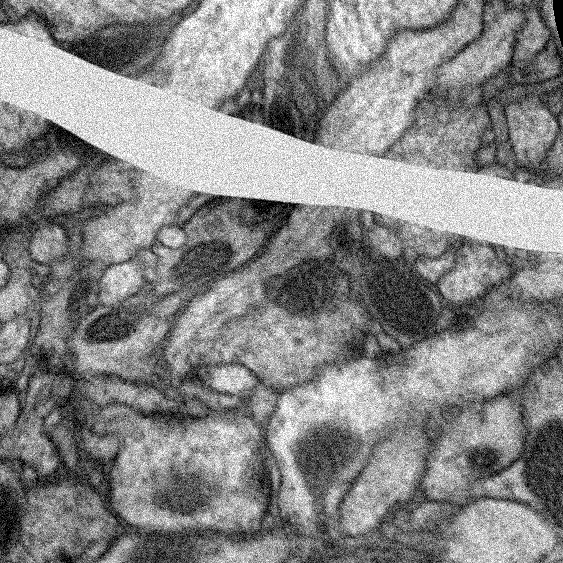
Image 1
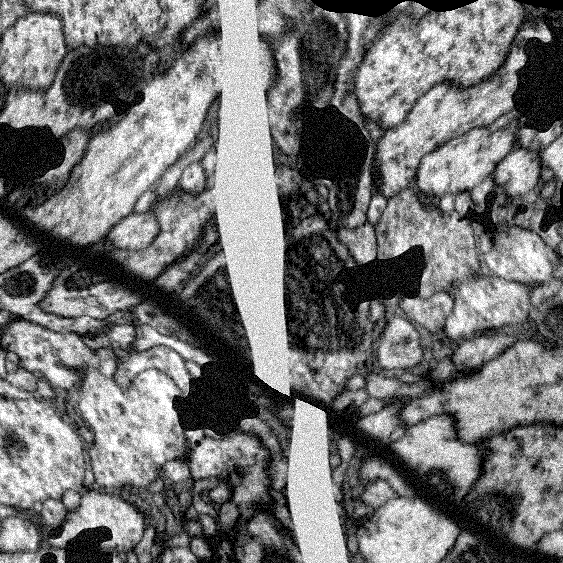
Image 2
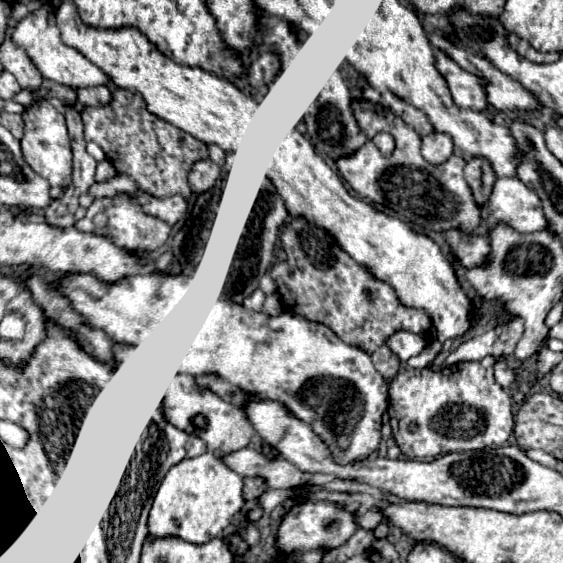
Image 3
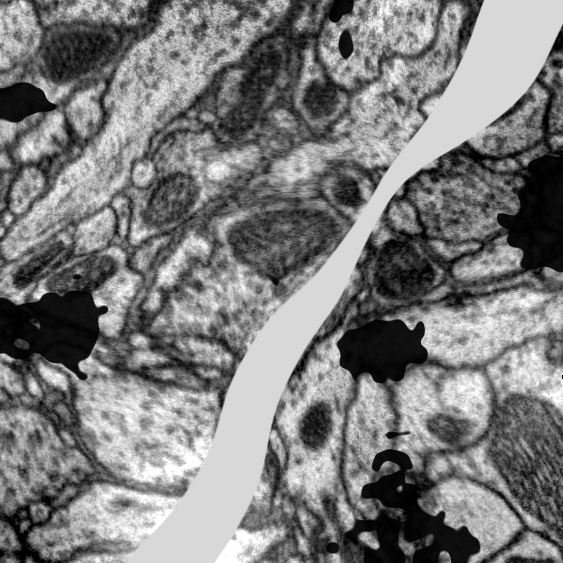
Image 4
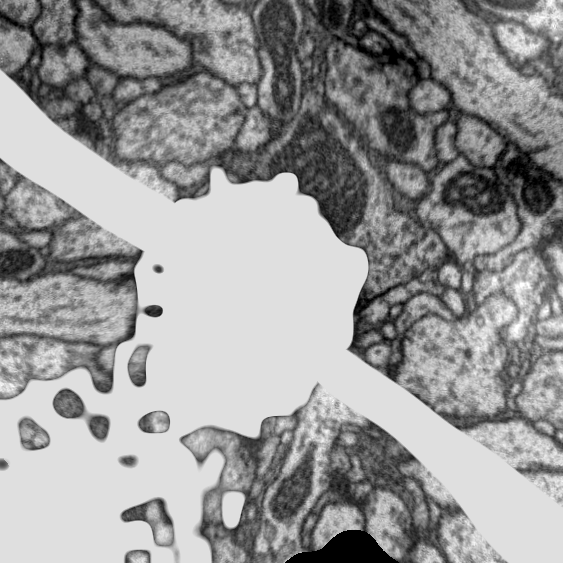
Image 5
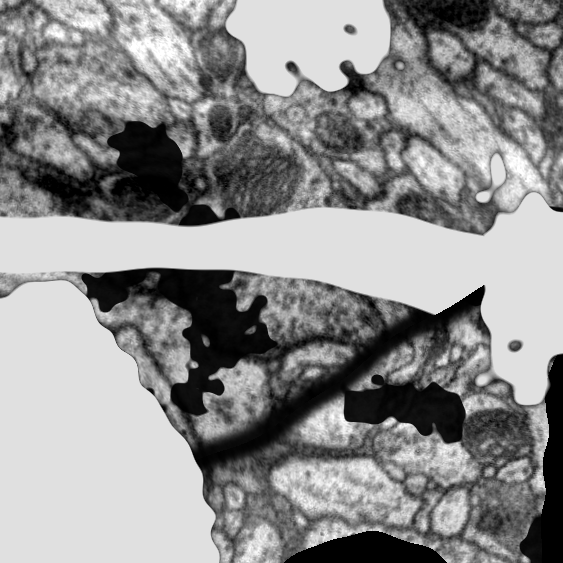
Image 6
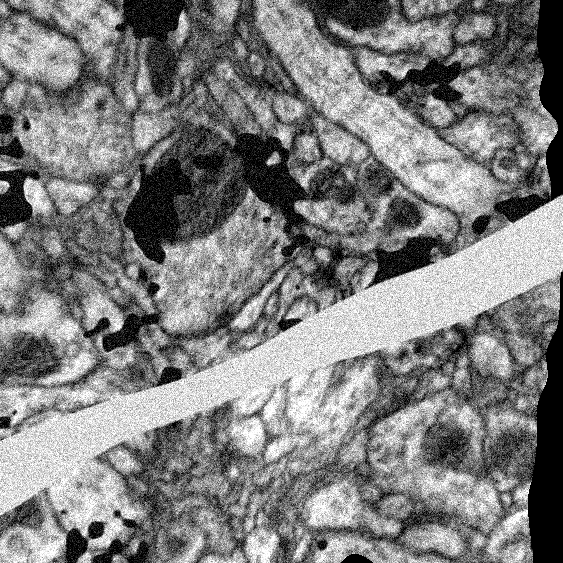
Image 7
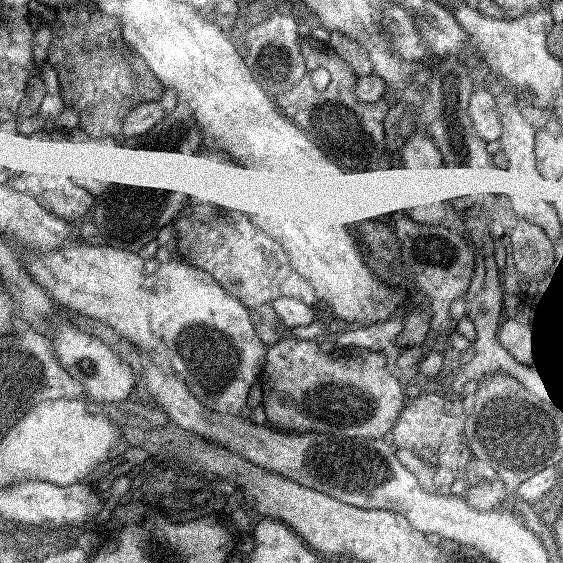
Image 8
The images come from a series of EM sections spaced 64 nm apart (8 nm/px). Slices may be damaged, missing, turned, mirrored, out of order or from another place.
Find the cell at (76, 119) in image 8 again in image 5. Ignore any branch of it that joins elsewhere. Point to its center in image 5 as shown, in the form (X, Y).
(41, 239)

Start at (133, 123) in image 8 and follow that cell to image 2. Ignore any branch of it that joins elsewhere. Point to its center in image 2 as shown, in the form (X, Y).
(362, 244)

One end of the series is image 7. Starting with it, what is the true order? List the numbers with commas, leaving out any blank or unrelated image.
7, 2, 5, 6, 4, 1, 3, 8

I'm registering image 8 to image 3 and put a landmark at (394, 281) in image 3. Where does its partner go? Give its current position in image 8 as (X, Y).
(293, 245)

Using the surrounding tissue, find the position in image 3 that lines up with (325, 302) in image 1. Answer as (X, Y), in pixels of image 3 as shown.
(304, 259)

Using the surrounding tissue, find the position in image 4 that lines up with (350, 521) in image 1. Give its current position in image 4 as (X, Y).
(350, 491)

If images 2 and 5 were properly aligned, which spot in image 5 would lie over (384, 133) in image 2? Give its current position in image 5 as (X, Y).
(244, 7)

